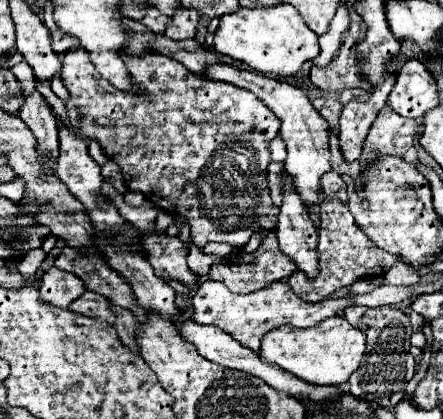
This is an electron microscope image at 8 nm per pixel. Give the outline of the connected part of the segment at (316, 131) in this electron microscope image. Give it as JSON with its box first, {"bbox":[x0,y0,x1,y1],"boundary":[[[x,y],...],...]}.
{"bbox":[206,64,330,206],"boundary":[[[228,64],[208,66],[206,76],[210,80],[220,80],[220,82],[228,82],[228,84],[234,84],[238,88],[250,90],[252,94],[256,94],[256,98],[260,98],[280,118],[280,122],[282,122],[280,136],[282,136],[282,140],[286,142],[286,148],[288,148],[286,174],[292,178],[292,184],[296,188],[296,192],[300,194],[302,202],[306,206],[316,206],[320,202],[320,198],[318,198],[320,178],[322,178],[324,172],[330,170],[330,148],[328,148],[330,132],[328,132],[328,122],[312,106],[308,96],[300,88],[290,86],[288,82],[280,82],[280,80],[268,78],[260,72],[240,70],[240,68],[228,66]]]}

